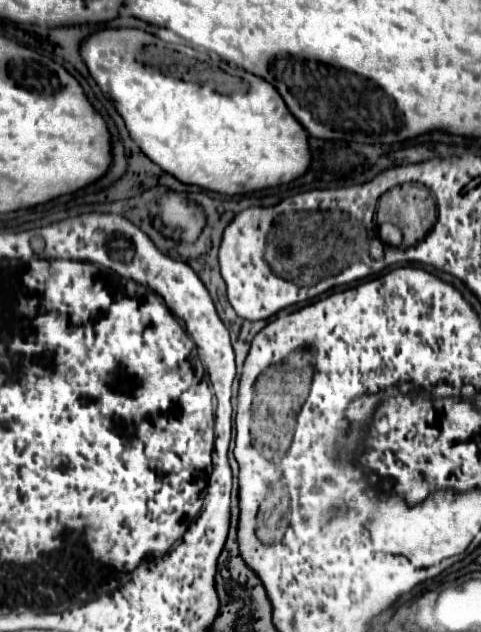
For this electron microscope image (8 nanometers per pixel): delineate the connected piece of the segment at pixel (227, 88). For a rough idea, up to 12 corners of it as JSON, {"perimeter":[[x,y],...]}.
{"perimeter":[[134,28],[82,44],[142,152],[234,196],[310,168],[276,88]]}

